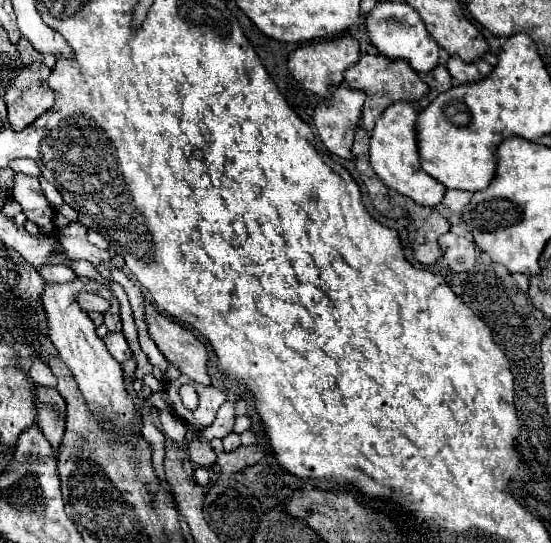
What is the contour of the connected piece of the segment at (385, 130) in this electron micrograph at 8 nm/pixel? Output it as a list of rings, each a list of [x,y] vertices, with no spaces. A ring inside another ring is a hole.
[[[398,102],[394,106],[388,106],[386,112],[378,118],[376,128],[372,130],[370,138],[370,162],[378,178],[392,190],[410,196],[416,204],[422,206],[438,206],[446,194],[446,188],[430,178],[422,166],[418,166],[418,140],[414,134],[414,122],[418,118],[420,110],[416,102]]]

